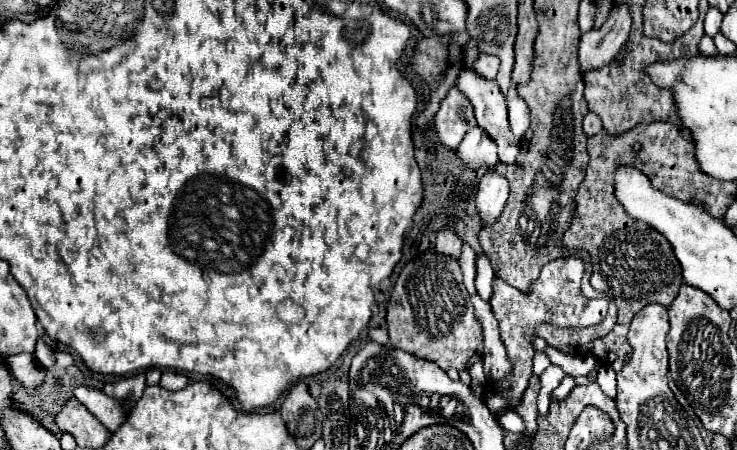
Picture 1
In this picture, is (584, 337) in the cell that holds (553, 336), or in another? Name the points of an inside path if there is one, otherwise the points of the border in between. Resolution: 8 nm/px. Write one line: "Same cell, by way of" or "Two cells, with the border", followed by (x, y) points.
Same cell, by way of (569, 331)

